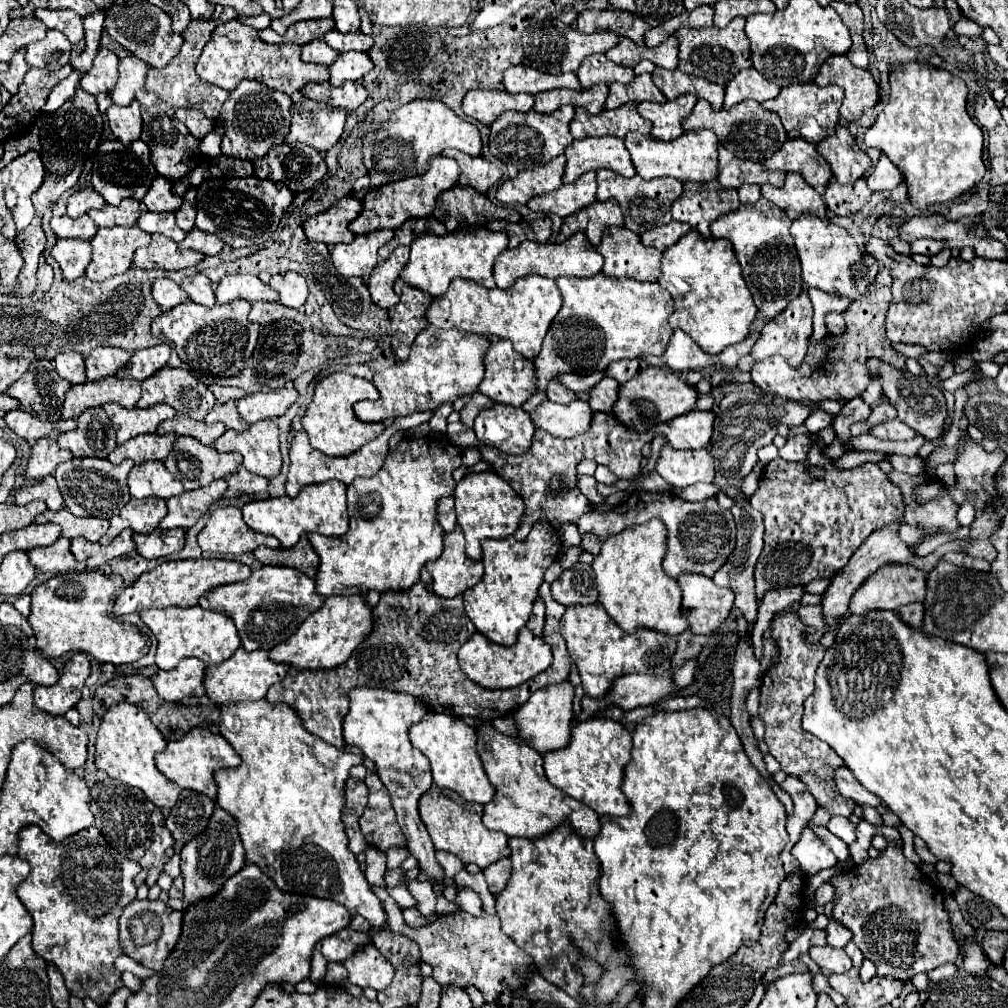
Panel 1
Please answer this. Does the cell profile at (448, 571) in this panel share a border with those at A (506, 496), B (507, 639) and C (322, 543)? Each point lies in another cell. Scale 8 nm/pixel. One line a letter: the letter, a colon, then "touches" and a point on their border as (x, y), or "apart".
A: touches (465, 544)
B: touches (478, 581)
C: touches (442, 550)

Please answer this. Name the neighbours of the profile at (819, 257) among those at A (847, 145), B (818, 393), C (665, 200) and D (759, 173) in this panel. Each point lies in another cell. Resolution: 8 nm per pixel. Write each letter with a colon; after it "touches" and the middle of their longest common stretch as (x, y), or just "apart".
A: apart
B: touches (860, 297)
C: apart
D: apart

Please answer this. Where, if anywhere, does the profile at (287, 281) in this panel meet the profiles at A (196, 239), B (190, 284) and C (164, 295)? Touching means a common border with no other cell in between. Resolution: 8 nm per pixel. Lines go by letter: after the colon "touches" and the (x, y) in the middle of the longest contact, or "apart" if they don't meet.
A: apart
B: apart
C: apart

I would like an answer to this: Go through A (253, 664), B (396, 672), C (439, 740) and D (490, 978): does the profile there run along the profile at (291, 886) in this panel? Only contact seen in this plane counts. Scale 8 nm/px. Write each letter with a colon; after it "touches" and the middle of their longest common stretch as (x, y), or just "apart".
A: touches (242, 701)
B: touches (302, 725)
C: apart
D: touches (381, 904)

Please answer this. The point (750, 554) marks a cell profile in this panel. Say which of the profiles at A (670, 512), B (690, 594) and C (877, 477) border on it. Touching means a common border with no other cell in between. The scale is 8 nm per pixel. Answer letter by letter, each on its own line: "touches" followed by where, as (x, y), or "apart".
A: touches (734, 545)
B: touches (726, 588)
C: touches (762, 547)

